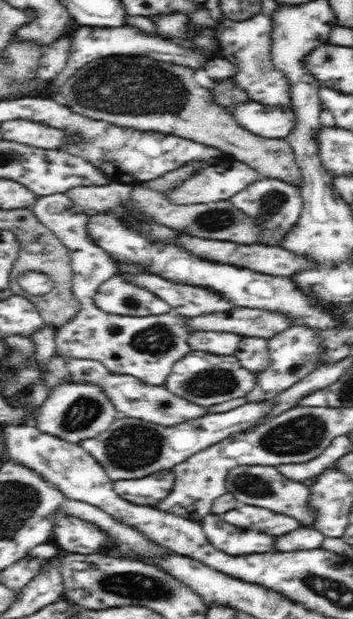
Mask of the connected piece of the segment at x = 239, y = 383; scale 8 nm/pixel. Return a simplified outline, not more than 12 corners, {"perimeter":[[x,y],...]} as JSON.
{"perimeter":[[191,351],[164,386],[199,406],[245,396],[256,374]]}

